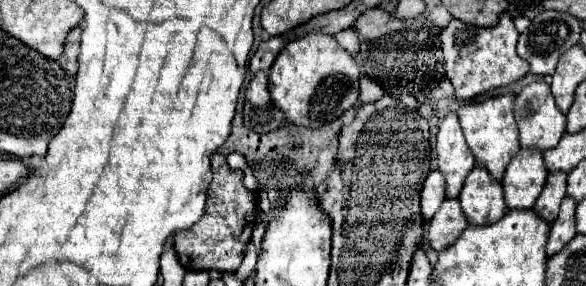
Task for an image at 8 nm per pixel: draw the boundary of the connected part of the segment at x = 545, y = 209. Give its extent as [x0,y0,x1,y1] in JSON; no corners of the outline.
[534,170,568,222]

